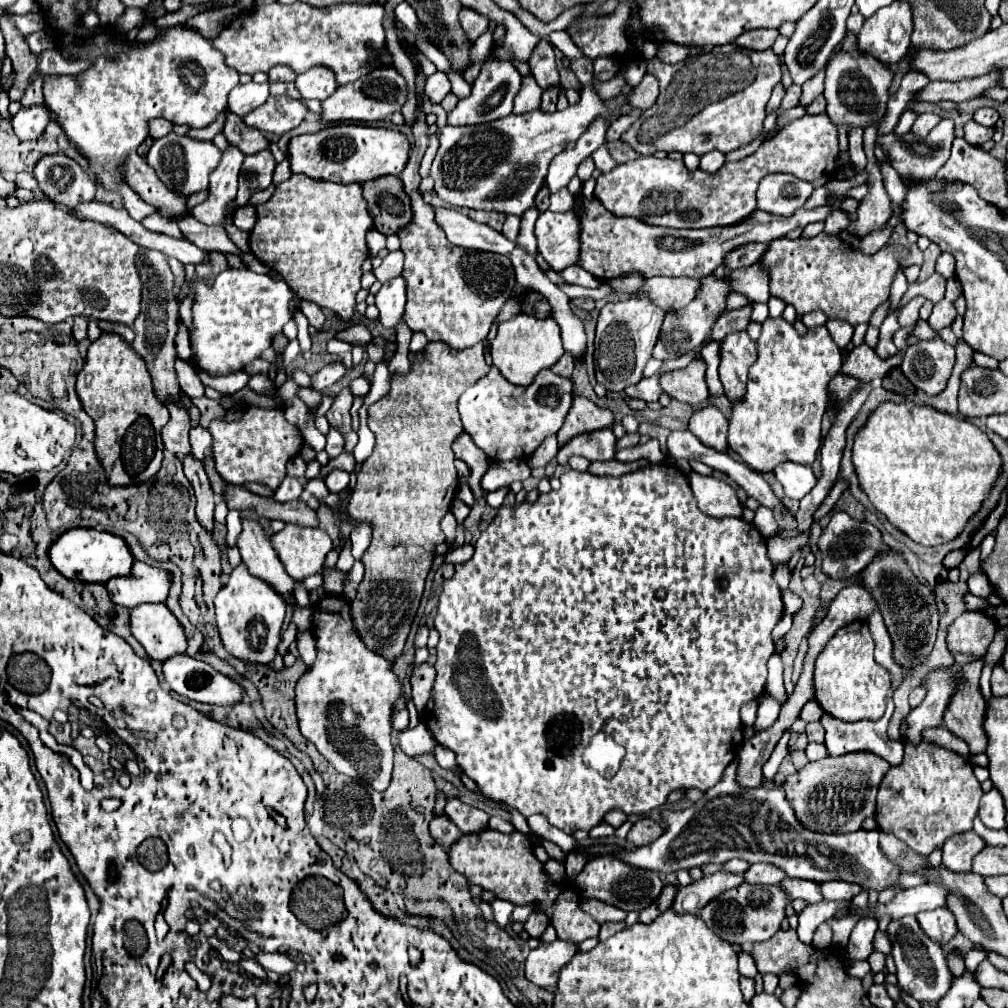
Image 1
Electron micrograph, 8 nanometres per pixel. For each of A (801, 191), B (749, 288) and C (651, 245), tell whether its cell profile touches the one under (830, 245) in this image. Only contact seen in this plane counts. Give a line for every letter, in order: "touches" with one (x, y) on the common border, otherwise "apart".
A: apart
B: touches (769, 275)
C: touches (776, 238)

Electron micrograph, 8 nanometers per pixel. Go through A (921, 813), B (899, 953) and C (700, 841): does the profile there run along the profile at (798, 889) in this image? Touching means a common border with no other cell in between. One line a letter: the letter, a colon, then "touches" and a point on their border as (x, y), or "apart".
A: apart
B: apart
C: touches (803, 878)

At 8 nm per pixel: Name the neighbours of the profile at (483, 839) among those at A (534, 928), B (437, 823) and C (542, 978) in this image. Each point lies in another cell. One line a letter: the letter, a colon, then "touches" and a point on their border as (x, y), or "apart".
A: touches (544, 913)
B: touches (455, 842)
C: touches (568, 940)

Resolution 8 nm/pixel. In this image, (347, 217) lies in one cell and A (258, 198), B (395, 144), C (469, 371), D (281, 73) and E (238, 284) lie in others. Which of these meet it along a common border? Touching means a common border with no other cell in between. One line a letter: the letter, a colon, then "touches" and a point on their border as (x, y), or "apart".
A: touches (269, 197)
B: touches (325, 179)
C: apart
D: apart
E: touches (289, 287)

